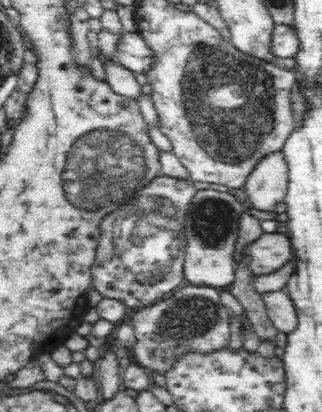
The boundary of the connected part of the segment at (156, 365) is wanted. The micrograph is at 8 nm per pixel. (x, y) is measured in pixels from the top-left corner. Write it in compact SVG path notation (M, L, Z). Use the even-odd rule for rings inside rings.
M188 283L144 309L131 313L136 341L131 345L134 357L140 366L150 373L165 375L167 370L179 360L180 355L190 351L207 354L226 348L230 340L230 313L220 297L218 290L208 286L196 286Z

